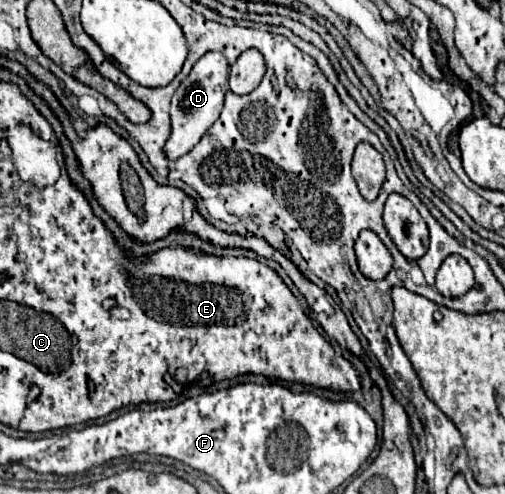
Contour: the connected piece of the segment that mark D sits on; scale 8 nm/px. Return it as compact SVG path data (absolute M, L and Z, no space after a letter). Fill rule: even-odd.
M208 51L202 55L196 65L192 67L190 75L180 83L176 93L172 95L172 107L170 107L170 119L172 119L172 133L168 141L164 143L164 155L170 161L180 159L186 155L200 139L202 135L214 125L214 121L220 117L224 95L226 95L226 81L228 81L228 61L218 51Z

